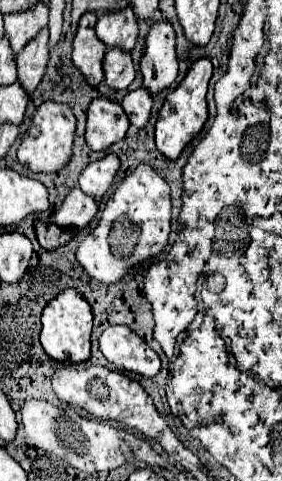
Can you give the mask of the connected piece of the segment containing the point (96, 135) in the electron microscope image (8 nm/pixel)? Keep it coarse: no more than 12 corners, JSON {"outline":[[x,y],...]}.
{"outline":[[98,97],[88,107],[86,141],[106,151],[130,121],[120,103]]}

